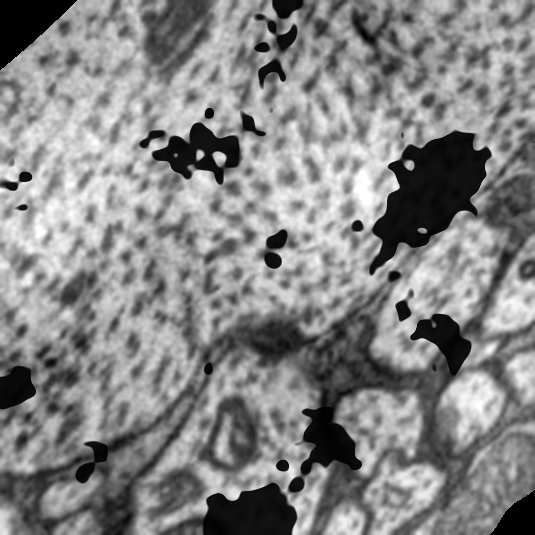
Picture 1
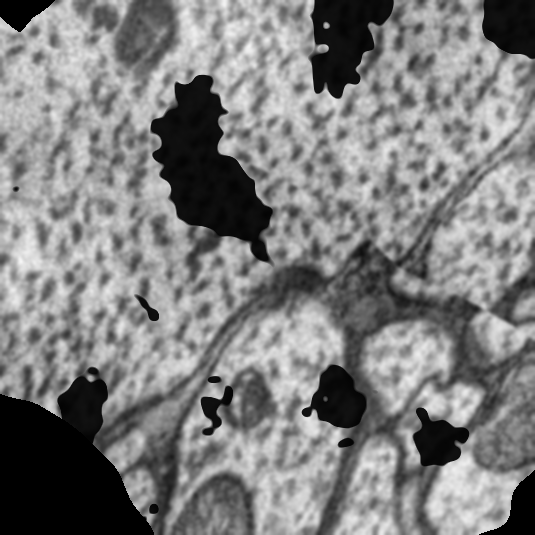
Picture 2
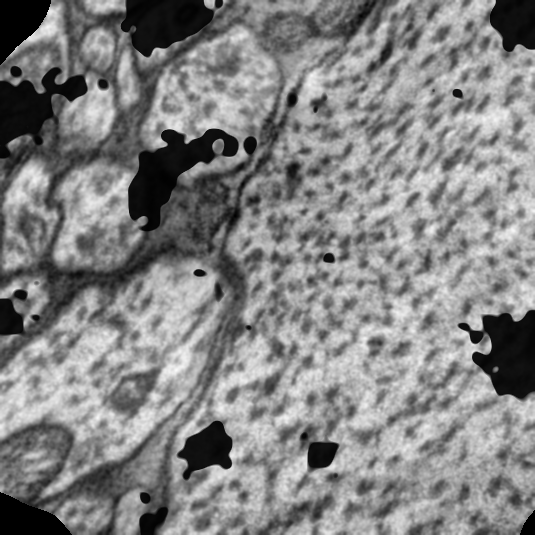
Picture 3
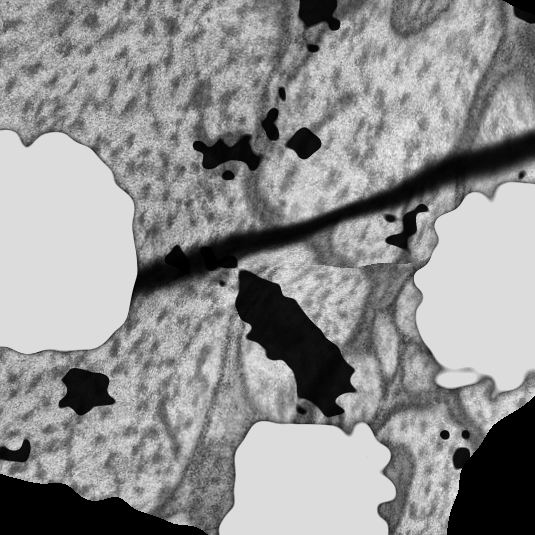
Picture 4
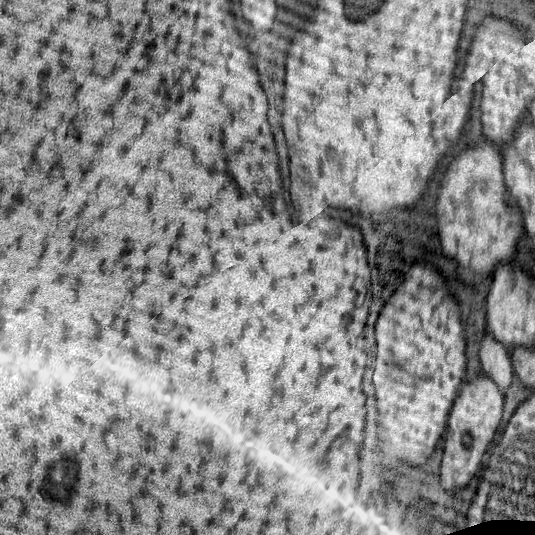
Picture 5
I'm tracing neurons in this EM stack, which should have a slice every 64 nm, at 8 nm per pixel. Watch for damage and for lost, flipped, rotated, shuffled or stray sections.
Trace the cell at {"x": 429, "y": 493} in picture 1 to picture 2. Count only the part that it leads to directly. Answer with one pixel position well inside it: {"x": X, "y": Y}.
{"x": 434, "y": 415}

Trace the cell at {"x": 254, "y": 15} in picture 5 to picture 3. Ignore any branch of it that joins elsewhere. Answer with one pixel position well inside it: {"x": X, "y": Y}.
{"x": 130, "y": 509}

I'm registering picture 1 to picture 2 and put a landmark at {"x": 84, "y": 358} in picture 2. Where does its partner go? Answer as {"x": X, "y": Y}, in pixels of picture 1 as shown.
{"x": 60, "y": 390}

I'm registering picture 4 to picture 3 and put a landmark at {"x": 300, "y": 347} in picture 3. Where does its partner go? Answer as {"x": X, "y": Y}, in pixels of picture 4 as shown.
{"x": 167, "y": 138}

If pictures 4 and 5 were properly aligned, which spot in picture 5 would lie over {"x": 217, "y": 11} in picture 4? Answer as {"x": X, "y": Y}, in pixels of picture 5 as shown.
{"x": 205, "y": 72}

